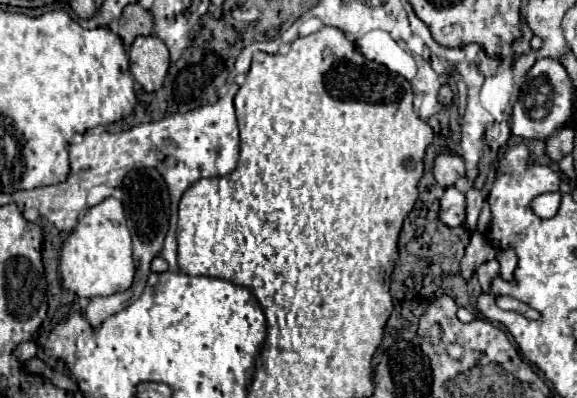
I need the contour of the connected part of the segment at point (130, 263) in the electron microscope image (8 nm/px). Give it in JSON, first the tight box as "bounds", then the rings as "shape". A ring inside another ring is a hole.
{"bounds":[60,198,136,298],"shape":[[[106,198],[90,208],[88,214],[78,220],[72,234],[64,240],[60,252],[62,284],[80,298],[112,296],[132,286],[134,272],[136,266],[132,258],[132,238],[126,226],[122,202],[116,198]]]}

